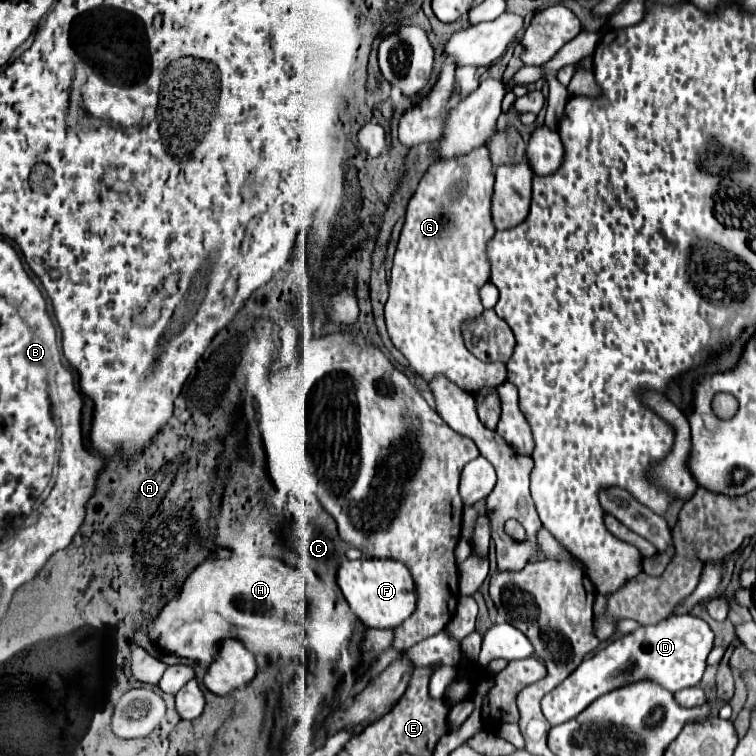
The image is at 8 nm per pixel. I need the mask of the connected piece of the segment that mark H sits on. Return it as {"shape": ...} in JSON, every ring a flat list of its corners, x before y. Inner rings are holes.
{"shape":[[226,557,226,559,208,559,188,575,184,589,164,605,164,609,150,621,148,637,164,653,192,659,208,667,216,659,216,649,222,639,238,639,248,651,270,655,276,651,282,659,300,659,304,651,304,579,298,569,282,563,274,557]]}

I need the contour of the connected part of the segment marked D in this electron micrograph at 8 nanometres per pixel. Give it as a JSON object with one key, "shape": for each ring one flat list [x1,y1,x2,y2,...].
{"shape":[[672,615,654,627,638,627,632,633,612,641,592,657,584,659,578,669,566,677,554,691,542,699,542,713,550,725,560,725,582,713,592,701,636,683,640,679,662,685,670,693,698,685,706,669,706,657,712,649,712,637,708,623,694,615]]}

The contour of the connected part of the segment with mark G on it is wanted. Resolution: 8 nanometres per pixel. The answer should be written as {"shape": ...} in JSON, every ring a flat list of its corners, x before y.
{"shape":[[486,147,474,149,464,157,436,161,428,167,406,209,406,223,394,253,394,265,390,271,390,297,386,303,388,335,394,347,408,359,410,367,426,381,440,373,468,393,476,393,482,387,498,387,506,381,506,365,500,361,486,363,476,359,468,349,464,349,460,333,462,321,474,319,484,311,478,291,490,279,486,245,496,233,490,217,492,191,494,171]]}

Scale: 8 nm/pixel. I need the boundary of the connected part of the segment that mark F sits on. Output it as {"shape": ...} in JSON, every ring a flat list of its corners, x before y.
{"shape":[[368,559,344,561,336,571,336,585,348,601,356,619,366,627,394,629,400,621,408,619,416,609,416,593,410,571,392,559]]}

